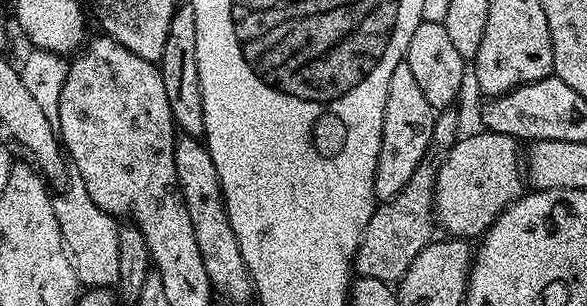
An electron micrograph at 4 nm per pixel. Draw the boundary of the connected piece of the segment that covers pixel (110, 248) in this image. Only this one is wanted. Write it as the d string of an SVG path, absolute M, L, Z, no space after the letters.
M69 183L67 185L69 188L61 196L57 195L52 202L54 214L58 218L60 233L64 239L64 247L67 248L72 258L72 265L81 285L90 288L112 288L119 282L118 238L120 228L113 217L103 212L98 206L94 206L94 202L87 194L82 195L79 183L72 183Z

